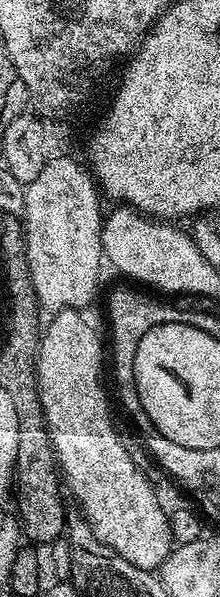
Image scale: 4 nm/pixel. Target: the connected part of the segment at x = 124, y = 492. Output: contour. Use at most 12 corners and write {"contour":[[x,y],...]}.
{"contour":[[79,309],[39,342],[39,398],[93,535],[158,570],[165,511],[119,441]]}

